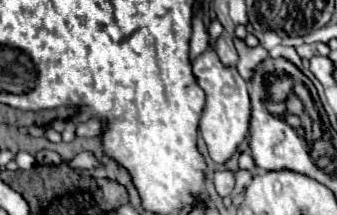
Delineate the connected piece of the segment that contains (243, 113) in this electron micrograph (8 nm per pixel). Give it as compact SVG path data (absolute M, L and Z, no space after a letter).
M207 48L195 62L193 62L193 76L195 82L207 94L207 108L201 116L199 130L209 148L209 156L217 164L225 164L233 154L239 152L241 142L249 134L251 126L251 98L247 94L247 82L239 76L235 68L225 68L219 62L219 56L213 48Z

